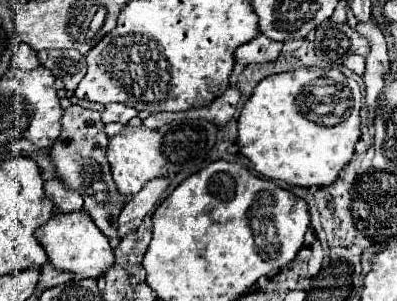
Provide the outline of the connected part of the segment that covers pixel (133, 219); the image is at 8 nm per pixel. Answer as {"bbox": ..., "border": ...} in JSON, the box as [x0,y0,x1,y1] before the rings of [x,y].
{"bbox":[117,177,169,239],"border":[[[163,177],[153,179],[153,181],[149,181],[137,195],[133,195],[133,197],[125,203],[125,207],[123,207],[123,211],[121,211],[119,219],[117,219],[117,223],[119,223],[119,227],[117,227],[119,239],[123,239],[127,233],[135,231],[135,229],[141,225],[143,217],[153,209],[153,205],[155,205],[155,203],[163,197],[163,193],[167,191],[167,185],[169,185],[169,181],[163,179]]]}

